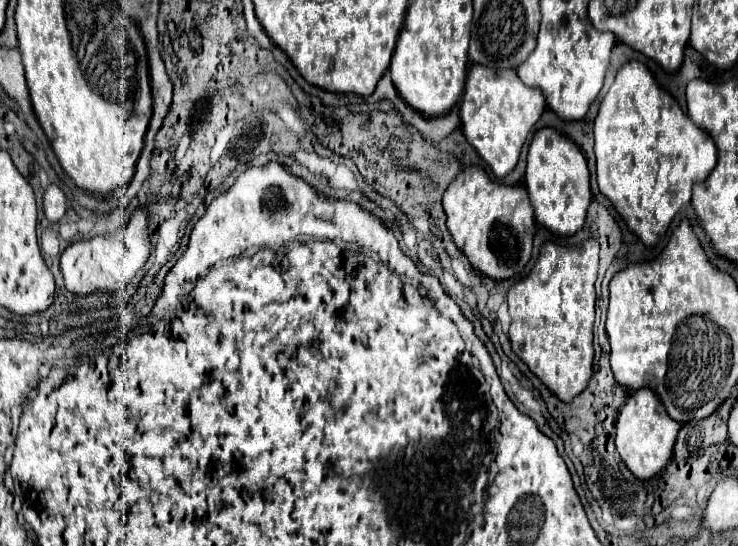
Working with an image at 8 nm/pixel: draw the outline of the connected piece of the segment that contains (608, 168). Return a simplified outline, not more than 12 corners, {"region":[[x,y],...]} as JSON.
{"region":[[637,60],[593,134],[597,184],[655,246],[715,142]]}

